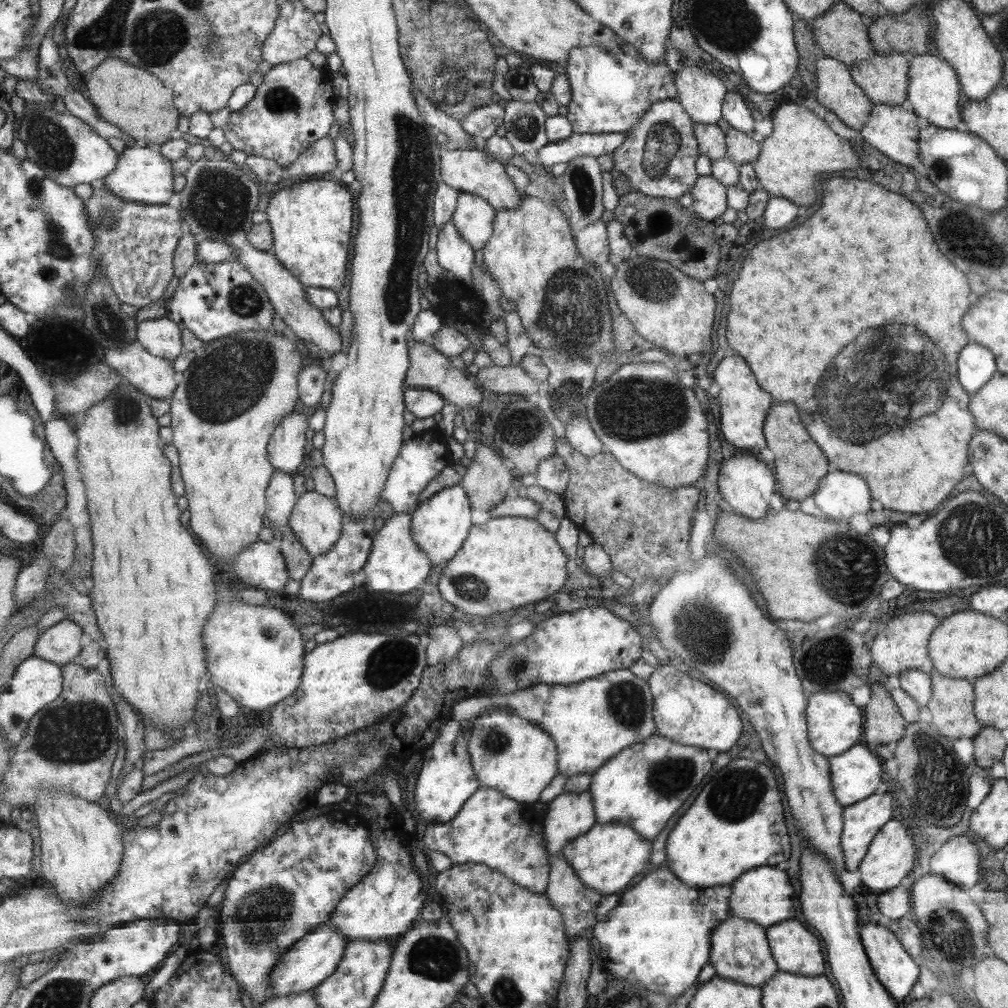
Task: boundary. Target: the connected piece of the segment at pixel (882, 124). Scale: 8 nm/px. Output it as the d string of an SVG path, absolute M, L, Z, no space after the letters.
M873 104L872 113L864 124L864 128L860 130L860 135L869 146L884 154L889 160L909 167L913 167L919 162L917 134L920 134L920 132L917 128L915 113L903 110L901 105L889 104Z

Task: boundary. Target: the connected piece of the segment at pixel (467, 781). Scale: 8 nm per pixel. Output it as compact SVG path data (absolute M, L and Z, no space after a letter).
M449 719L440 726L440 732L423 755L419 775L411 786L414 807L421 819L433 824L448 823L459 813L461 806L477 791L477 780L473 776L471 756L468 754L467 741L461 735L459 723Z

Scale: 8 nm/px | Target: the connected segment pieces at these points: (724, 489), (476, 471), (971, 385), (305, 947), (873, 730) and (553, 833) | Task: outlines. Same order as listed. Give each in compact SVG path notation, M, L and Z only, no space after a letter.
M735 454L723 459L716 478L724 507L750 519L761 518L769 508L769 496L774 492L775 481L773 472L765 463L743 454Z
M477 443L459 483L475 510L488 511L505 498L505 492L511 486L511 474L501 456L484 444Z
M969 342L956 361L958 383L970 396L975 394L996 371L993 356L983 346Z
M329 921L317 926L312 933L304 934L299 941L290 946L288 952L281 957L280 962L273 967L270 998L315 989L321 981L331 977L335 972L348 941L335 930L335 927Z
M875 682L870 685L870 699L865 709L863 744L873 749L877 744L897 742L904 736L907 722L893 702L886 686Z
M588 790L555 796L548 802L543 817L545 852L550 856L562 852L565 845L588 833L597 823L594 802Z

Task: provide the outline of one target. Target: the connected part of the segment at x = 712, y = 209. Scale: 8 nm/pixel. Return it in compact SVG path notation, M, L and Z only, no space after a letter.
M711 175L699 176L689 193L692 198L692 211L703 220L713 220L727 208L725 188Z

